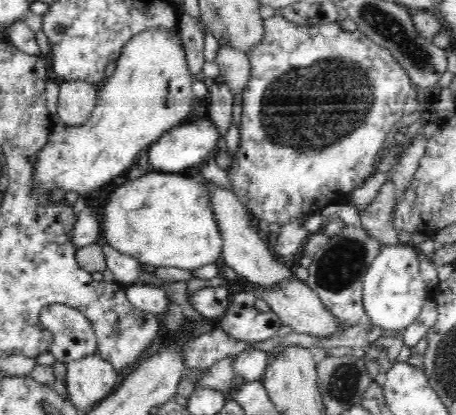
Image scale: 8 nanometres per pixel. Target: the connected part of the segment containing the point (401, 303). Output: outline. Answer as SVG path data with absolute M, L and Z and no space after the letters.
M383 245L368 266L362 288L365 316L372 325L384 330L406 330L417 320L430 291L419 268L419 256L411 246Z

